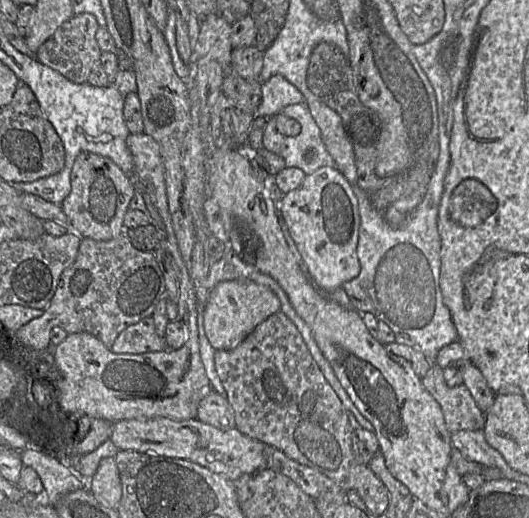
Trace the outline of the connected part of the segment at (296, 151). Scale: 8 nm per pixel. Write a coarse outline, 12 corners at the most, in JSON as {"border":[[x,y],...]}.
{"border":[[305,102],[280,114],[301,125],[279,155],[309,176],[336,167]]}

